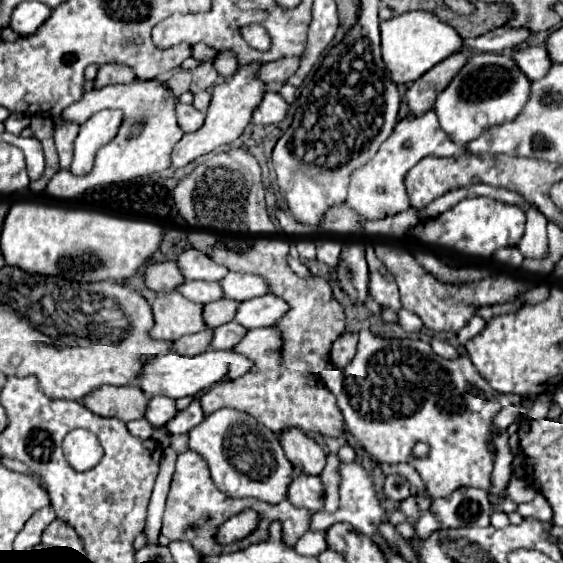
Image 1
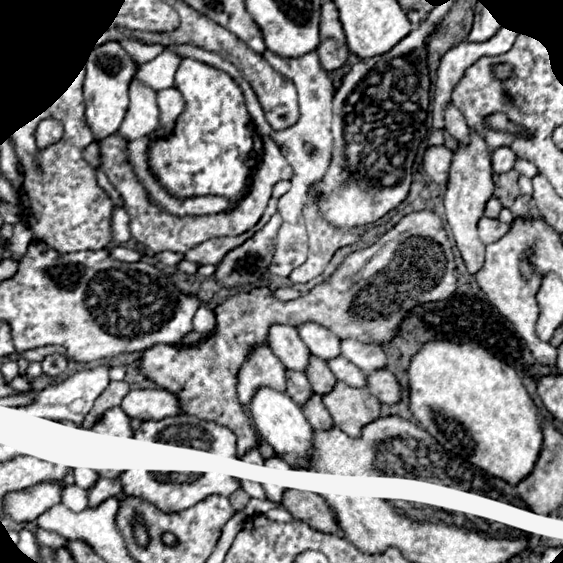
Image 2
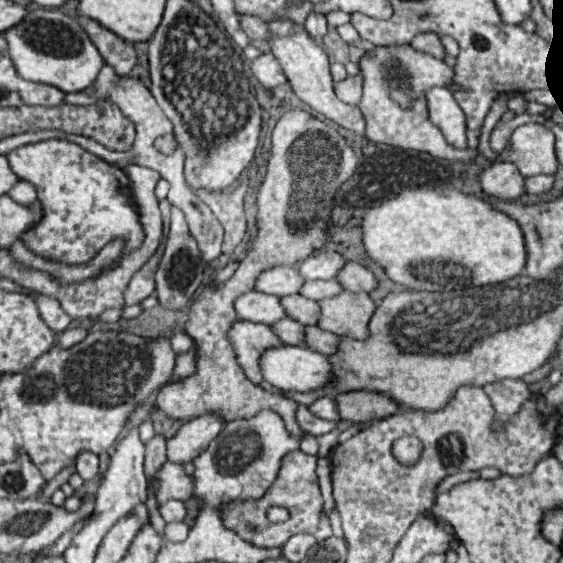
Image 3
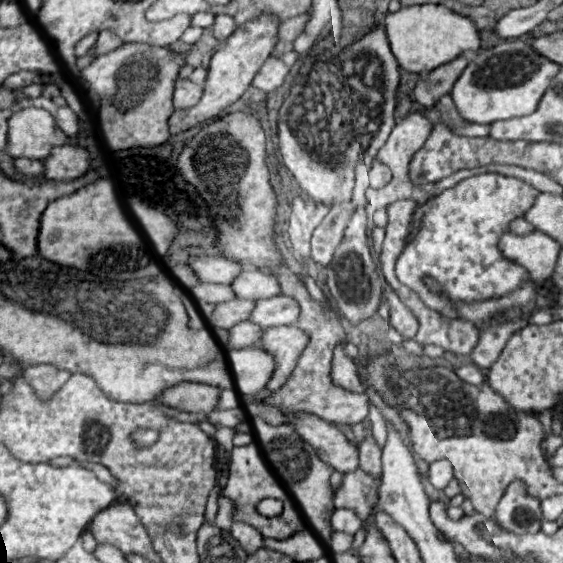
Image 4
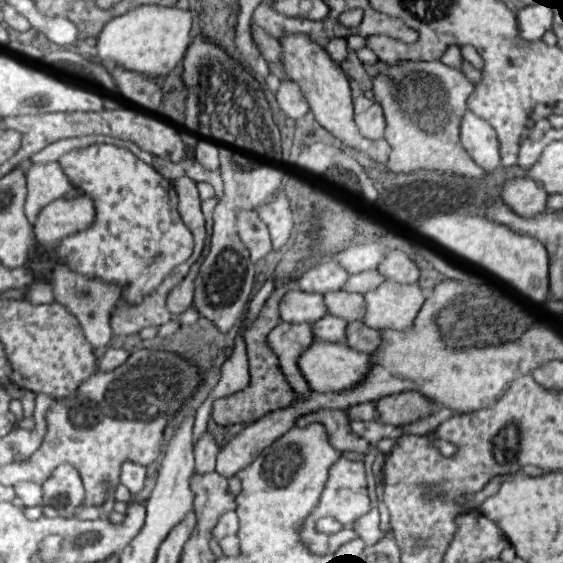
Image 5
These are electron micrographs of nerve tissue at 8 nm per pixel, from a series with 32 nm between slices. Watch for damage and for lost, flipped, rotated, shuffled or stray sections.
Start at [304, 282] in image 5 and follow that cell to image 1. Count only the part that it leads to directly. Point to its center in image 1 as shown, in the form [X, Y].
[236, 283]

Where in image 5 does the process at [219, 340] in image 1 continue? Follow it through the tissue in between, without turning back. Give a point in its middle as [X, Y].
[333, 329]

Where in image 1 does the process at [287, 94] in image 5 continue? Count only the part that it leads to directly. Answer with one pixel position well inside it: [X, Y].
[273, 108]

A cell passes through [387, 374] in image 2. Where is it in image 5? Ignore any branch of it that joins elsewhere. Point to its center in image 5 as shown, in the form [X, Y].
[396, 266]

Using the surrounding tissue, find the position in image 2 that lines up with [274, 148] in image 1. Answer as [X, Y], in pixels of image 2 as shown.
[409, 193]

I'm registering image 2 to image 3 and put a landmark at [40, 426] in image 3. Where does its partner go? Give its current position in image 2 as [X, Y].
[39, 307]

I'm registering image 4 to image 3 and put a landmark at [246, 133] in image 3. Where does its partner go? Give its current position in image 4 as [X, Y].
[290, 139]

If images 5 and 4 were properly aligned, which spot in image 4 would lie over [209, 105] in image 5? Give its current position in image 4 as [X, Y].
[365, 104]

